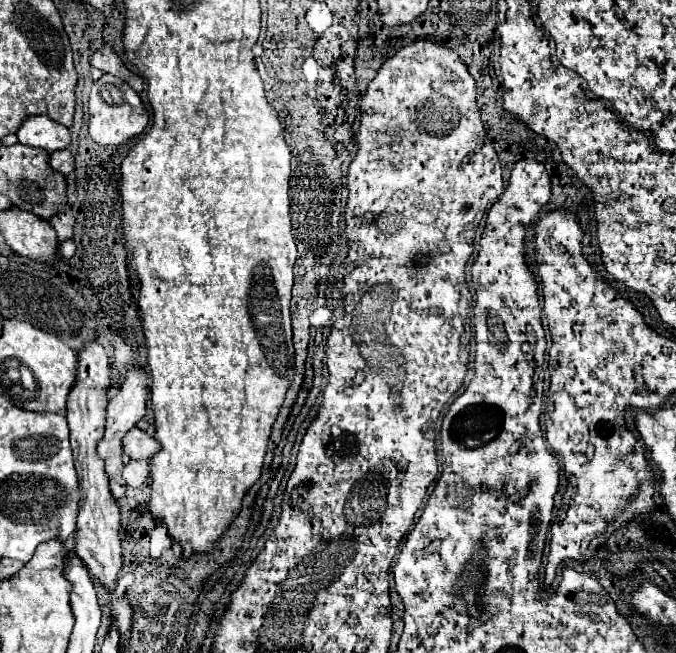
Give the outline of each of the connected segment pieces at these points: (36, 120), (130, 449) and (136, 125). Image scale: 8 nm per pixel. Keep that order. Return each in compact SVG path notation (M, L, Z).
M46 116L26 118L16 136L18 136L20 144L32 146L32 148L42 148L46 152L56 152L56 150L68 148L68 144L70 144L68 128Z
M132 428L126 436L124 436L124 452L134 458L134 460L140 460L140 458L152 458L162 446L158 446L156 438L146 434L144 430L140 428Z
M104 74L92 84L90 90L90 136L104 146L122 144L134 136L140 136L148 126L148 112L140 96L120 78Z

